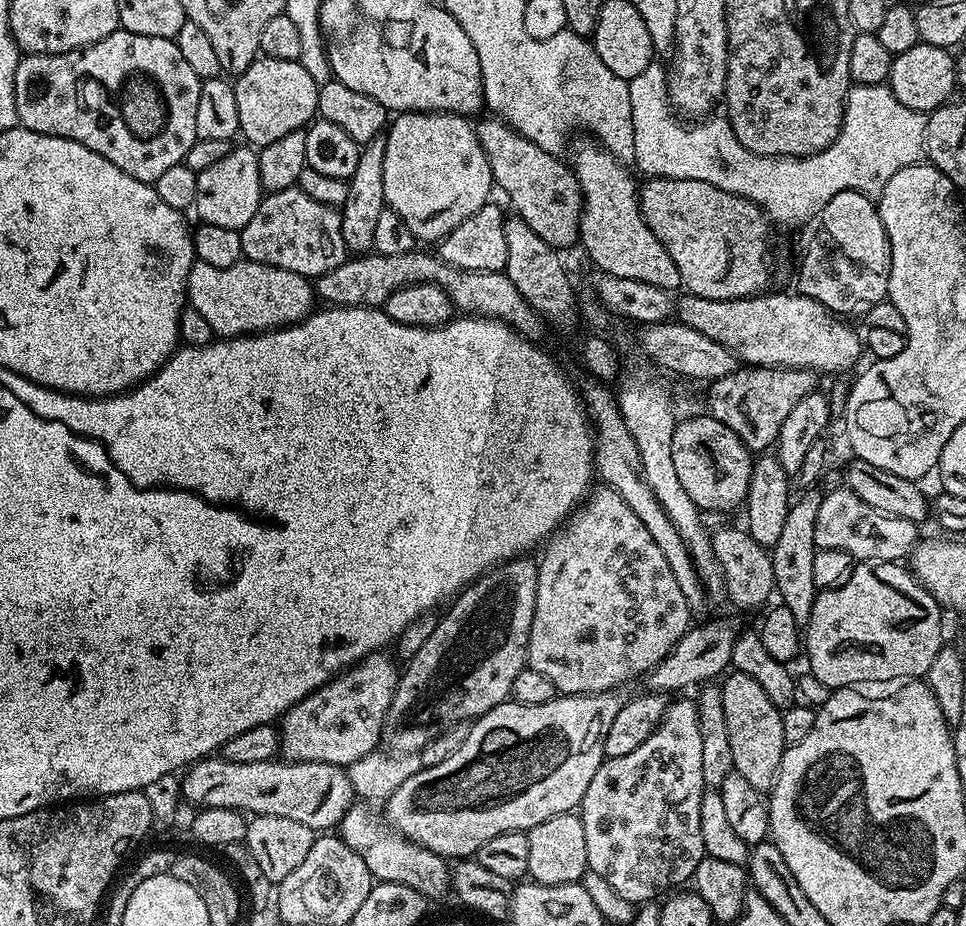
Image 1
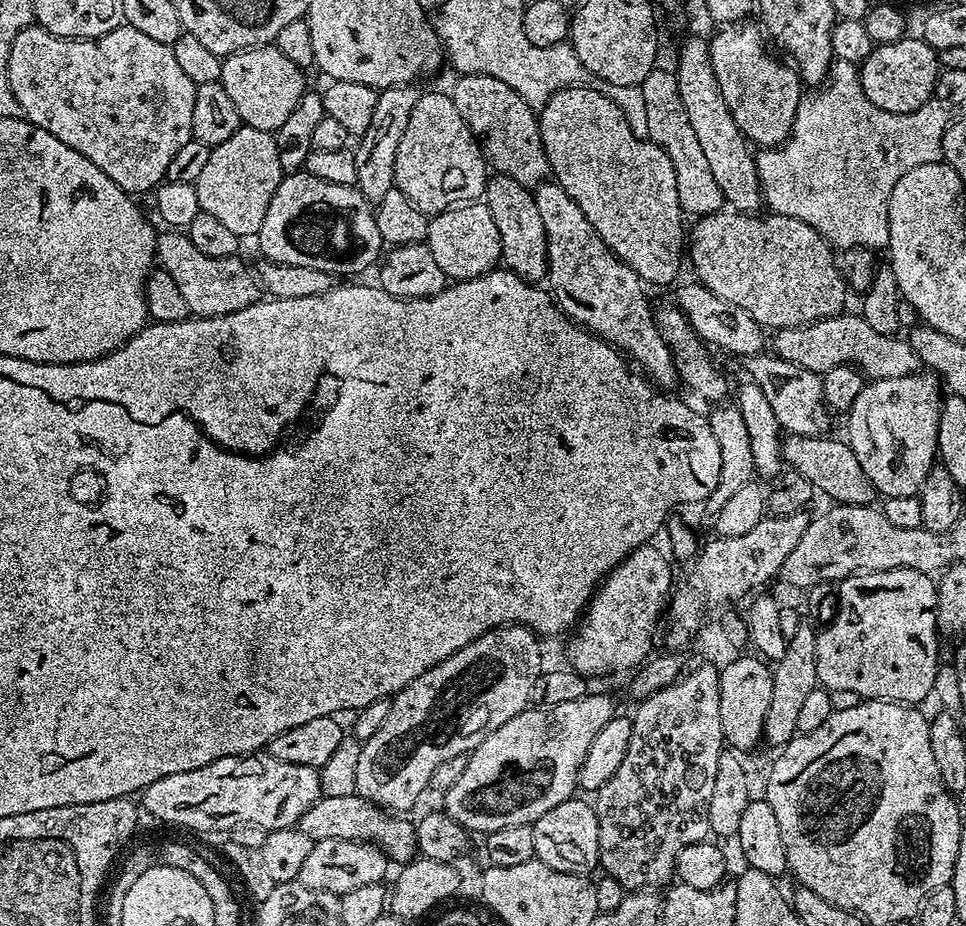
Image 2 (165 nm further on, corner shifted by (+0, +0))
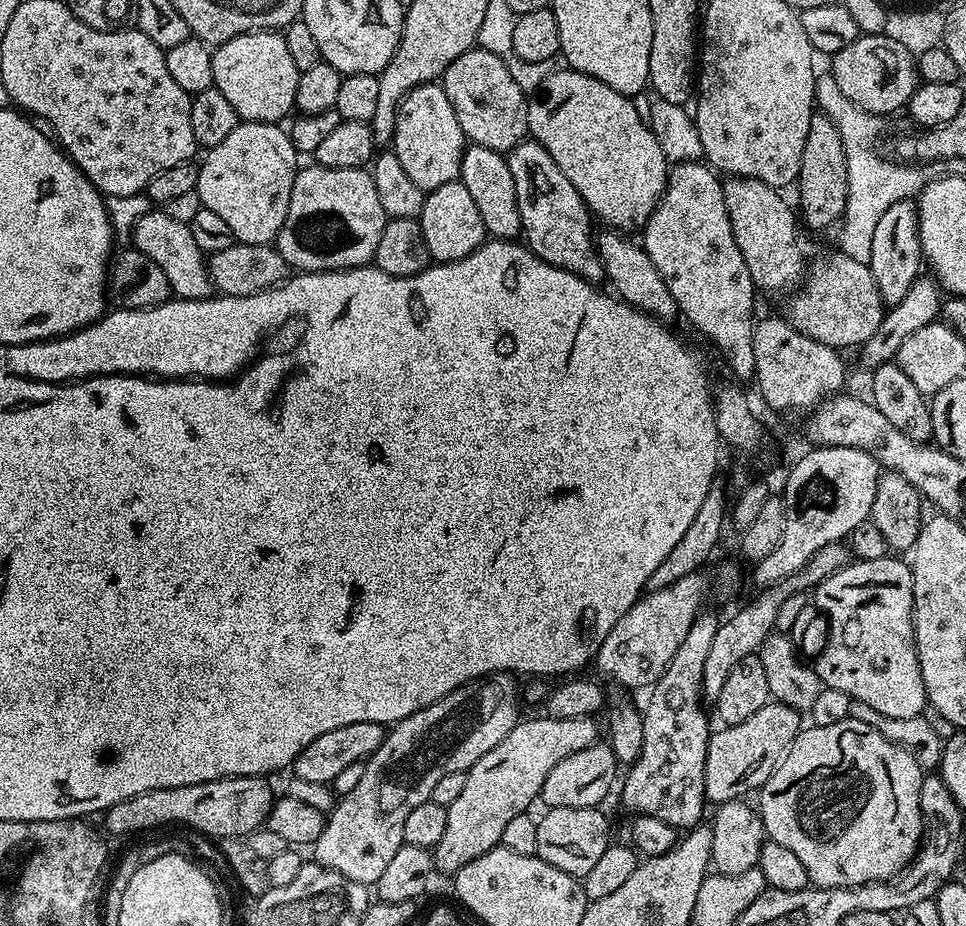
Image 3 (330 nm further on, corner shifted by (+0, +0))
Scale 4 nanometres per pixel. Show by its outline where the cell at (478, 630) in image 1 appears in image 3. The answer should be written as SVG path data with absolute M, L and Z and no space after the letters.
M494 672L481 680L471 680L438 698L438 702L419 708L405 720L391 725L382 746L378 746L378 750L374 750L374 754L364 761L365 770L358 786L350 793L341 795L332 811L327 813L322 834L314 845L315 863L359 884L375 885L376 880L382 878L394 854L398 854L398 850L405 844L406 817L422 806L422 802L432 799L434 782L440 781L445 774L467 772L474 766L474 762L478 762L478 758L482 758L482 754L494 750L494 746L498 746L498 742L502 742L502 738L506 738L506 734L510 734L510 730L521 719L516 680L517 677L511 672Z

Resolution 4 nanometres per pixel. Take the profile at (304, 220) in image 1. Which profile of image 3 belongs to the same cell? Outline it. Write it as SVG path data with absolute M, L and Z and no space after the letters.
M315 162L309 164L309 168L301 167L296 173L286 222L282 222L274 246L289 269L300 272L338 272L371 265L386 219L371 171L334 170Z

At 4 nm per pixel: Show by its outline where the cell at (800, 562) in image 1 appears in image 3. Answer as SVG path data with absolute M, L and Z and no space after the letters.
M770 702L766 706L762 706L762 710L750 714L750 718L746 718L746 722L717 727L717 732L715 729L708 737L706 782L704 783L705 797L711 803L713 800L713 805L719 806L731 800L747 797L747 792L755 793L760 789L770 778L770 774L774 774L774 770L782 762L784 755L790 750L794 738L802 731L800 720L802 720L801 713L797 712L795 708Z

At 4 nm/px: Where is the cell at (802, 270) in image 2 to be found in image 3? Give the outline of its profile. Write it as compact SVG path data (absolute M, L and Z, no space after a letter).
M839 250L826 253L821 260L816 260L813 264L811 261L810 267L803 277L802 287L796 294L797 296L788 304L788 312L786 311L788 323L794 326L794 330L814 338L814 342L822 342L837 350L852 347L855 349L857 346L863 346L884 320L886 305L878 294L874 274L868 269L868 265L854 262L854 258L850 258Z

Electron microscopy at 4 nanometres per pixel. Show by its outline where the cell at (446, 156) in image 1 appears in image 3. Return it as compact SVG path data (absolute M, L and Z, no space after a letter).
M436 82L419 84L406 94L396 112L396 132L392 135L390 148L396 153L398 162L402 162L414 186L429 193L457 179L465 147L466 137L462 126L458 126L458 114L454 114L454 106L450 106L443 86Z

